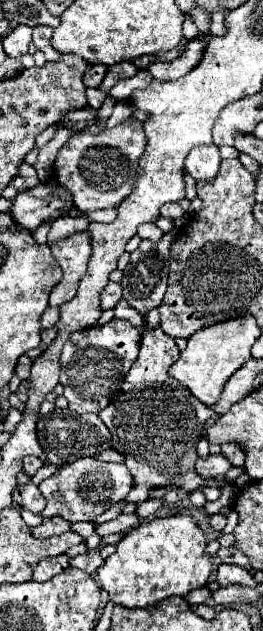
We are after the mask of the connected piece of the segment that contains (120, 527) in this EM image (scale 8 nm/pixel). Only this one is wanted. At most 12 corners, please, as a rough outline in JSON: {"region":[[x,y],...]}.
{"region":[[133,513],[99,525],[95,535],[127,533],[141,523]]}

